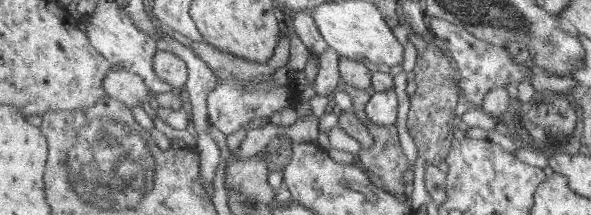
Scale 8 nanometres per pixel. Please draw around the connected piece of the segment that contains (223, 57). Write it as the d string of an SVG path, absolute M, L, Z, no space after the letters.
M286 36L283 40L280 39L280 50L276 50L276 58L272 58L272 62L268 64L259 64L240 56L236 58L205 42L200 42L200 44L191 42L191 46L220 78L240 80L240 82L254 82L258 76L273 76L276 69L288 65L288 58L290 58L288 56L290 40L286 40Z

